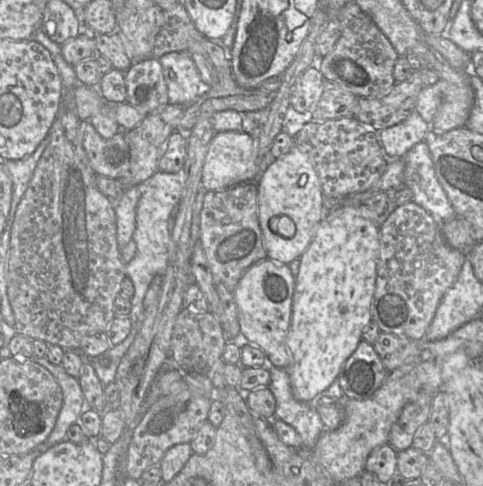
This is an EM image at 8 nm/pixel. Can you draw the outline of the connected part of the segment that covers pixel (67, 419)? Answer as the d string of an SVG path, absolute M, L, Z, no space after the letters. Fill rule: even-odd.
M33 355L28 358L46 368L54 376L63 394L63 404L52 432L42 444L32 450L43 453L48 448L67 440L68 429L78 423L83 407L89 404L86 402L79 380L68 374L61 365L51 363L46 356Z

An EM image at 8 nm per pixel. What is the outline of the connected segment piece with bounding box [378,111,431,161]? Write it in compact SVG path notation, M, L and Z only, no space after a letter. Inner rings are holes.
M413 111L402 122L379 131L378 136L390 161L402 158L414 145L423 142L430 131L430 125L417 111Z

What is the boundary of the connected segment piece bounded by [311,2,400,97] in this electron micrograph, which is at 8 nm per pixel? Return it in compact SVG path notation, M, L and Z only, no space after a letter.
M355 2L346 3L336 18L341 25L340 37L333 49L311 67L318 69L327 81L339 84L357 97L373 97L388 91L396 84L393 69L400 57L389 39Z

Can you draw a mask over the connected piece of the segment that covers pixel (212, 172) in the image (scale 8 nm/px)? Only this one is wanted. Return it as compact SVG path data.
M240 131L215 132L202 167L201 183L207 191L221 191L241 183L256 183L260 176L252 137Z

